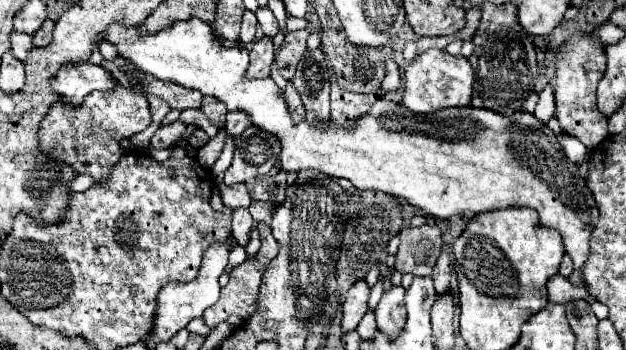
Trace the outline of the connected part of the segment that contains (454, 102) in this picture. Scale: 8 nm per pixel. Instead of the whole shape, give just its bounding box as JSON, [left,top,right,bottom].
[402,49,474,115]

